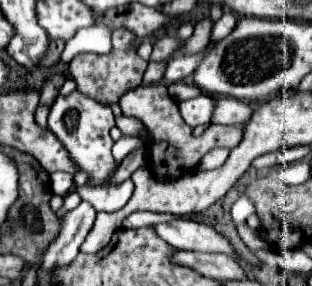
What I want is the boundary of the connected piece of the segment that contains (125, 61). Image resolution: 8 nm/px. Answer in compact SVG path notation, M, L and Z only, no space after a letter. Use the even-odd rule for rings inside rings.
M117 29L113 33L113 49L107 55L95 55L95 53L81 53L75 55L73 61L69 63L69 73L73 81L77 83L77 89L89 97L99 97L103 105L113 105L119 103L125 91L131 91L133 87L141 85L143 73L147 69L147 61L137 57L137 45L135 45L133 33L125 29Z

